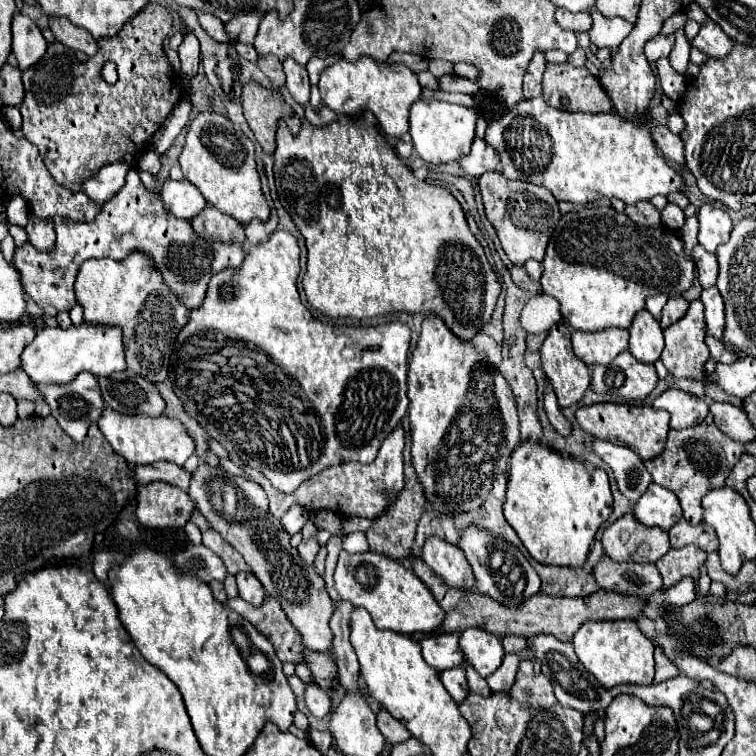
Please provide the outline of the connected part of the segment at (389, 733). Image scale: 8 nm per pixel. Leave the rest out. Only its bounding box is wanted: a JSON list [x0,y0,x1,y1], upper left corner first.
[378,708,410,744]

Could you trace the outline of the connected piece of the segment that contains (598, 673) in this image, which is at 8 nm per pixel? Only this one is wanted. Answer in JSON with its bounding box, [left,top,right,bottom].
[572,620,654,688]

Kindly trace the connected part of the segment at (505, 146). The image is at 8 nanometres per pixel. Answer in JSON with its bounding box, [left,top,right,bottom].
[484,96,682,204]

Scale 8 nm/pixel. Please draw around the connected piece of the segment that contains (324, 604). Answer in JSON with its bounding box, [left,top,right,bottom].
[188,462,334,652]

